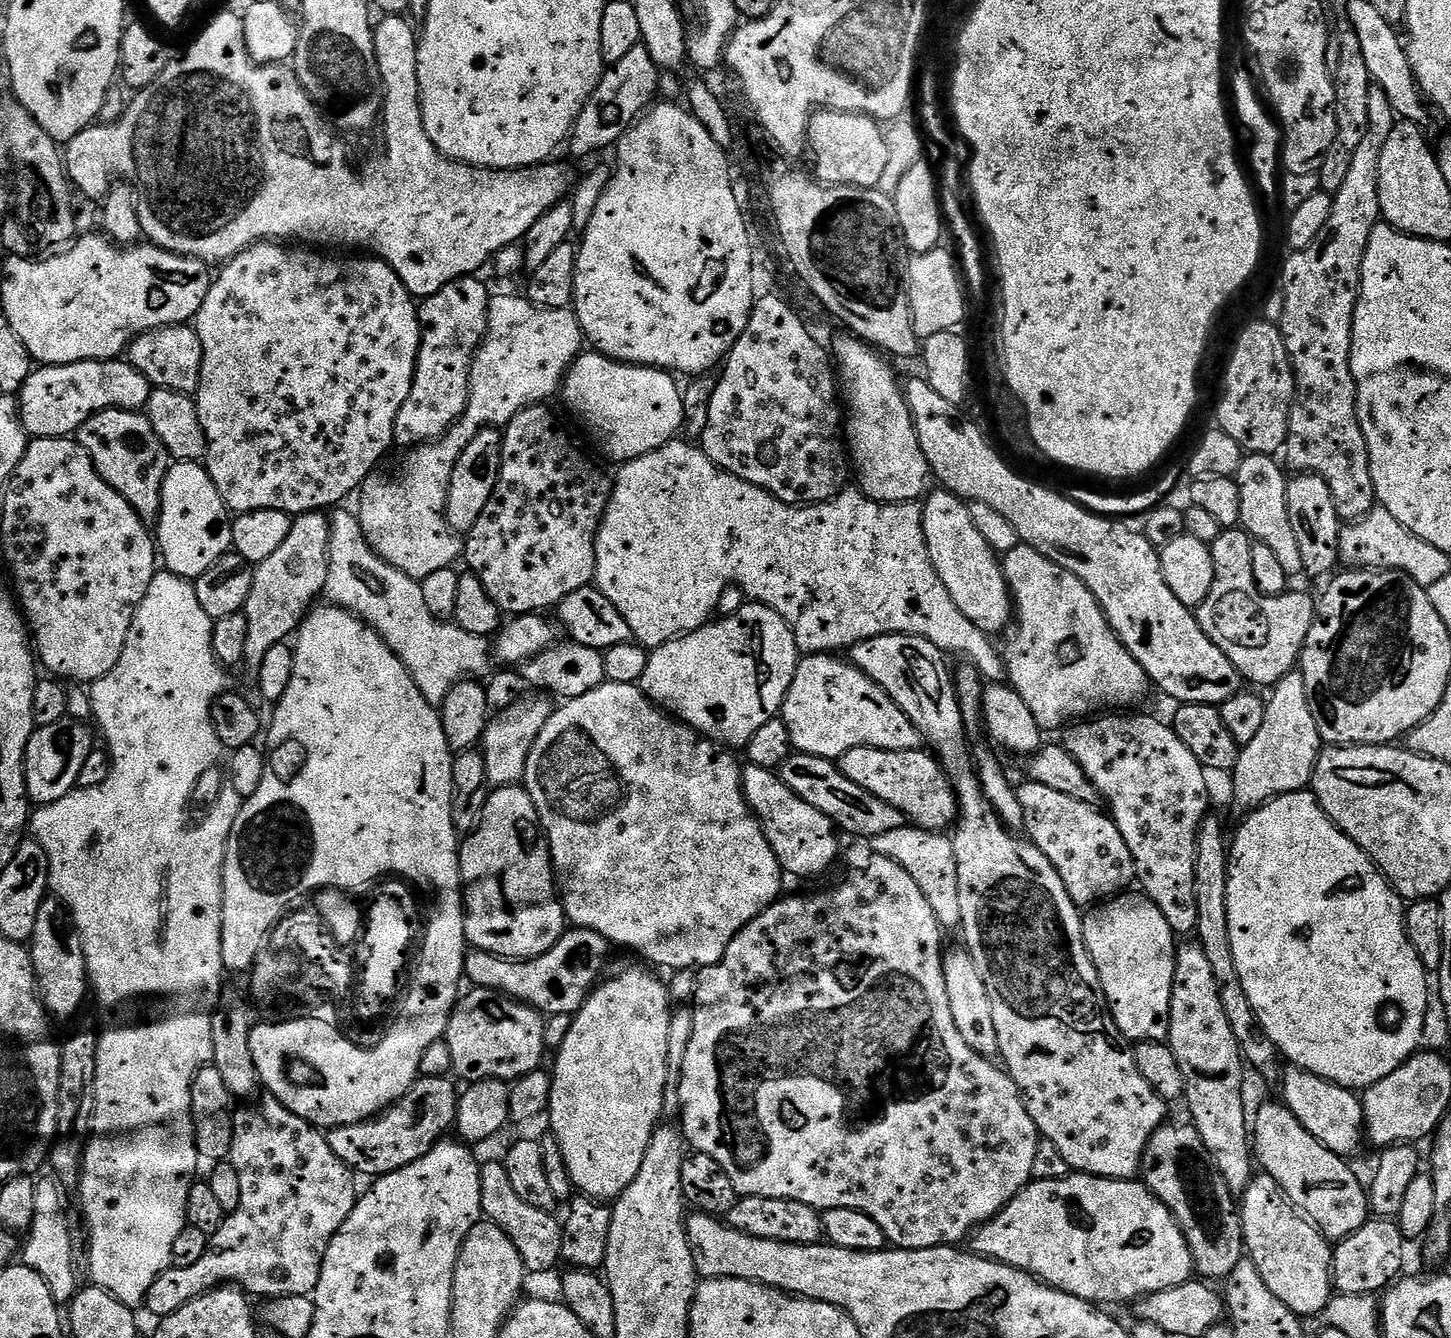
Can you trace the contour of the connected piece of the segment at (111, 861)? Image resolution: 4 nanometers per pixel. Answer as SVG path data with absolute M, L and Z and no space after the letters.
M167 570L157 571L156 576L150 582L150 590L146 590L146 598L142 598L142 602L138 606L138 610L134 614L134 622L130 622L130 634L126 634L126 646L122 646L122 658L118 658L118 662L114 666L114 670L110 670L110 674L106 674L102 678L93 680L90 685L90 695L92 698L93 709L98 710L98 720L100 716L100 728L104 731L106 741L106 747L108 753L112 755L112 769L110 770L110 778L106 778L106 782L102 782L102 786L94 786L93 788L77 788L76 791L70 793L66 798L58 798L58 802L50 802L49 804L39 805L31 813L30 816L30 832L36 841L42 846L42 850L46 850L46 858L48 859L48 887L51 895L55 899L61 900L64 907L68 909L68 915L72 917L72 923L76 925L76 932L80 936L80 941L84 944L84 957L86 958L86 966L88 967L88 979L90 981L91 991L94 993L94 1000L101 1004L104 1009L100 1012L100 1024L98 1023L98 1078L94 1082L94 1098L96 1099L96 1105L94 1106L94 1114L96 1117L92 1119L92 1135L88 1138L88 1148L84 1152L84 1171L80 1174L80 1183L78 1185L78 1193L80 1192L80 1204L84 1207L84 1220L88 1223L88 1272L92 1275L91 1283L97 1288L104 1288L114 1298L118 1298L118 1302L122 1302L133 1310L139 1309L144 1303L144 1295L150 1290L150 1286L154 1286L154 1282L158 1282L158 1278L162 1275L167 1268L173 1267L172 1265L172 1253L174 1242L177 1241L178 1234L182 1233L185 1225L188 1223L186 1218L186 1198L190 1194L194 1183L194 1177L192 1175L196 1172L196 1167L202 1164L198 1150L196 1149L196 1135L194 1134L194 1126L192 1125L192 1107L190 1106L190 1090L192 1089L192 1083L194 1078L198 1074L200 1068L207 1068L211 1065L212 1059L214 1058L214 1038L210 1038L210 1030L212 1029L212 1013L216 1011L216 1003L220 1001L220 993L225 987L223 976L226 976L226 965L224 962L224 955L222 954L222 910L224 909L224 859L228 853L228 839L230 838L230 830L234 830L234 822L238 818L240 813L241 799L233 788L230 786L225 787L223 794L218 798L218 802L214 802L212 807L207 809L204 821L201 822L197 828L188 828L188 808L190 809L190 801L192 799L192 791L194 790L194 782L198 782L198 778L202 778L202 774L206 774L206 770L217 767L218 761L216 759L222 755L222 749L218 742L218 734L214 734L214 722L212 721L212 707L217 698L226 691L226 684L224 684L224 675L226 675L226 669L223 664L220 663L220 659L214 654L214 646L212 645L212 626L214 621L206 614L206 610L202 610L202 606L198 603L198 594L196 593L196 585L191 580L184 580L178 574Z

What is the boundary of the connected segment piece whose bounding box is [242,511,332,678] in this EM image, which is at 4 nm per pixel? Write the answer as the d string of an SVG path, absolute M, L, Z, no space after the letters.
M323 511L307 512L293 519L290 534L286 534L282 546L278 546L278 550L274 550L274 554L270 554L266 562L255 565L254 583L250 585L250 598L246 598L246 606L243 611L248 632L246 633L246 654L242 668L243 671L248 671L249 677L255 678L262 666L262 661L266 659L266 653L273 646L285 643L299 629L305 616L312 611L314 605L319 601L316 599L321 599L330 566L331 537L331 519Z

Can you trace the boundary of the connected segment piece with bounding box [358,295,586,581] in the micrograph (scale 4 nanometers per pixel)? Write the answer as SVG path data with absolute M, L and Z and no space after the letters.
M523 295L496 296L488 301L488 333L472 357L472 369L468 375L468 401L466 410L460 415L460 421L445 436L438 440L417 444L412 452L400 464L397 476L380 476L373 474L359 489L360 508L358 515L362 534L366 534L366 542L394 570L402 570L410 578L421 581L430 578L437 570L453 567L461 559L464 540L452 531L448 519L444 516L446 498L450 490L450 478L454 474L454 466L458 458L462 458L462 450L473 440L483 428L503 429L505 424L524 408L531 404L544 404L552 395L561 391L564 376L568 367L576 361L585 347L584 332L572 308L539 308L531 304Z

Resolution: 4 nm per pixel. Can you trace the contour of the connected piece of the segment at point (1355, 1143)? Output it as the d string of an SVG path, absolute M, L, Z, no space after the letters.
M1292 1066L1287 1070L1289 1072L1284 1076L1283 1103L1319 1144L1326 1146L1341 1158L1351 1157L1351 1152L1359 1150L1360 1136L1362 1140L1366 1132L1361 1097L1355 1091L1342 1088L1338 1084L1331 1084L1321 1076L1303 1072L1301 1068Z

